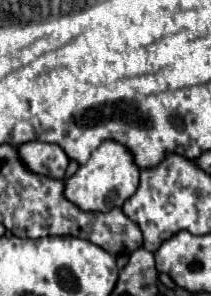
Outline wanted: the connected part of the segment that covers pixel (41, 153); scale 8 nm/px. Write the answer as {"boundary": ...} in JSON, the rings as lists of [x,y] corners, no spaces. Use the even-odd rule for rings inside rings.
{"boundary":[[[27,142],[19,146],[19,156],[25,162],[25,166],[31,172],[43,174],[43,176],[53,176],[53,178],[63,178],[69,158],[57,144],[47,144],[47,142]]]}

